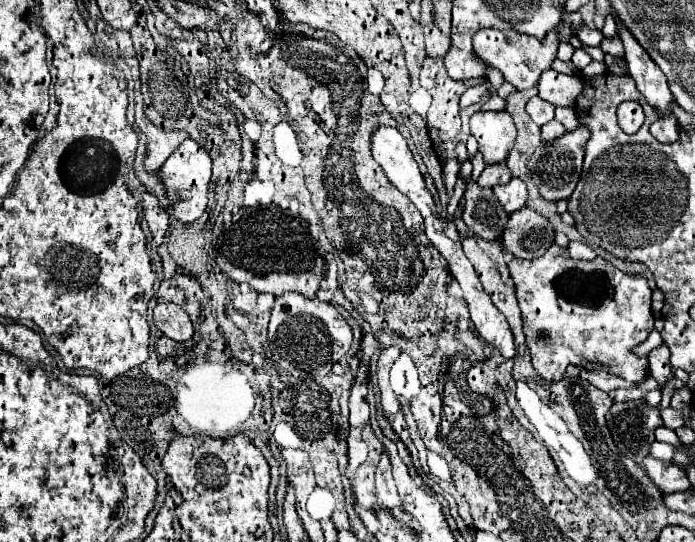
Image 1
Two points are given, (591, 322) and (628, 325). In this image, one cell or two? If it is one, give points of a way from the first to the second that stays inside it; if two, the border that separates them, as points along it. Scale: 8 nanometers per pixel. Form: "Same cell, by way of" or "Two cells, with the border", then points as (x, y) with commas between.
Same cell, by way of (625, 323)

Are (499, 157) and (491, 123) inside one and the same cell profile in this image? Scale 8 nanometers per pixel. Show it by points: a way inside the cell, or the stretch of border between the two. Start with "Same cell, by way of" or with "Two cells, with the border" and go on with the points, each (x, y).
Same cell, by way of (498, 140)

